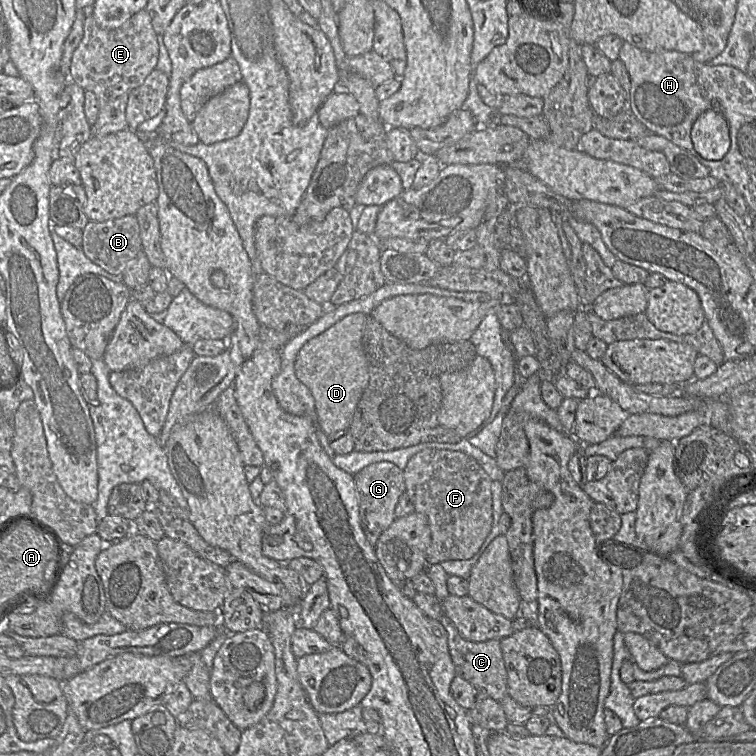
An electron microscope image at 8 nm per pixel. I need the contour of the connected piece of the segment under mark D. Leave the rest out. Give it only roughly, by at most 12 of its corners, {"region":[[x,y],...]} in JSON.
{"region":[[367,315],[345,316],[299,350],[326,436],[348,429],[369,381]]}

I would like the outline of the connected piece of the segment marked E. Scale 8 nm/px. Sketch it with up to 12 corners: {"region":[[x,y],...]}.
{"region":[[145,9],[115,29],[86,17],[70,80],[98,99],[92,137],[128,129],[155,69]]}

